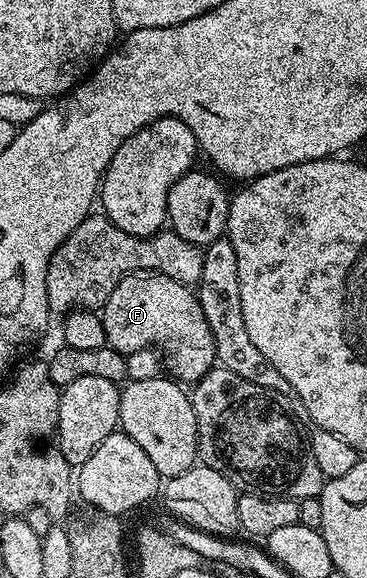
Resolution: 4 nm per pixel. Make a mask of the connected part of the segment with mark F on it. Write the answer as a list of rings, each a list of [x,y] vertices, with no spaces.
[[[156,274],[124,276],[111,290],[111,298],[107,298],[99,315],[108,347],[128,354],[156,346],[163,353],[164,367],[169,367],[168,375],[178,381],[202,380],[215,366],[217,352],[211,326],[203,318],[196,291],[190,285],[175,282],[175,278]]]

